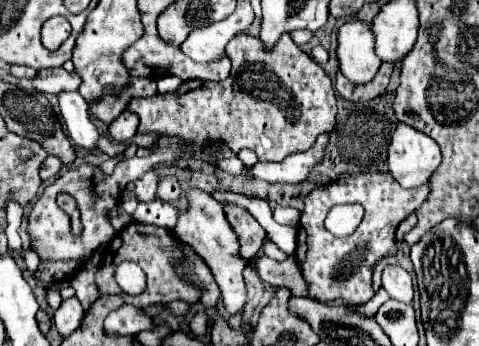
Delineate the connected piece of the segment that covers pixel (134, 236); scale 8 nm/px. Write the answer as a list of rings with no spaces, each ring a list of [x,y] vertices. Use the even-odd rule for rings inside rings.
[[[131,222],[127,228],[117,232],[117,236],[113,238],[111,244],[107,244],[107,252],[105,252],[101,270],[97,272],[97,284],[99,284],[101,294],[119,294],[119,296],[123,296],[123,300],[127,304],[133,304],[137,308],[147,308],[149,304],[173,302],[173,300],[185,300],[189,304],[197,304],[201,298],[201,290],[195,288],[185,276],[181,276],[177,272],[177,268],[183,264],[183,260],[185,260],[185,254],[181,250],[181,244],[173,236],[173,232],[169,232],[167,228],[161,228],[161,226],[153,226],[153,224]],[[121,260],[137,262],[147,276],[147,288],[141,294],[137,294],[137,300],[133,296],[125,296],[125,292],[115,282],[115,266]]]

